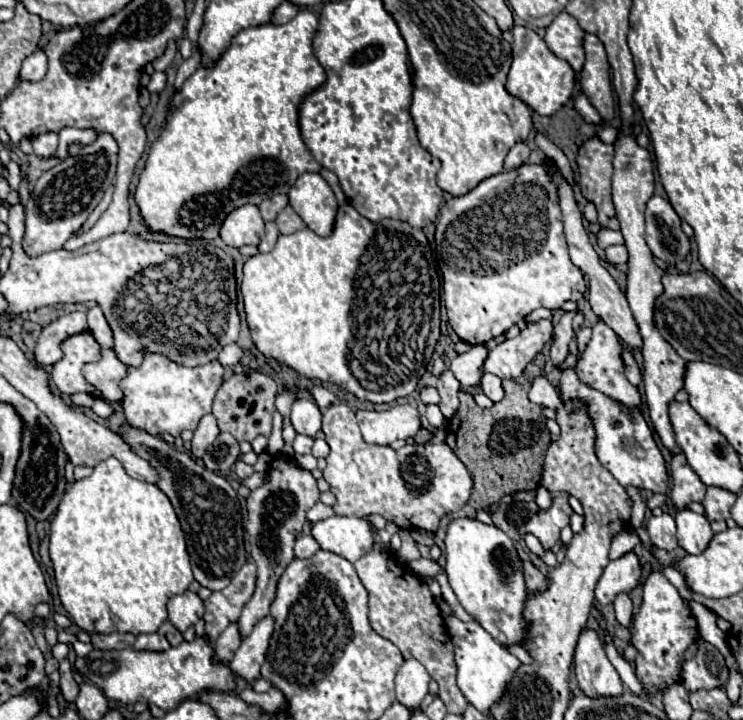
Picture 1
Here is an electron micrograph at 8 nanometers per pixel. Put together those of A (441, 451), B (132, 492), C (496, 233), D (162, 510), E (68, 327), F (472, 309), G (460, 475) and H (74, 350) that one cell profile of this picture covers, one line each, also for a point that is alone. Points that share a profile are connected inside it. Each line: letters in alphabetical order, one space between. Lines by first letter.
A G
B D
C F
E
H

